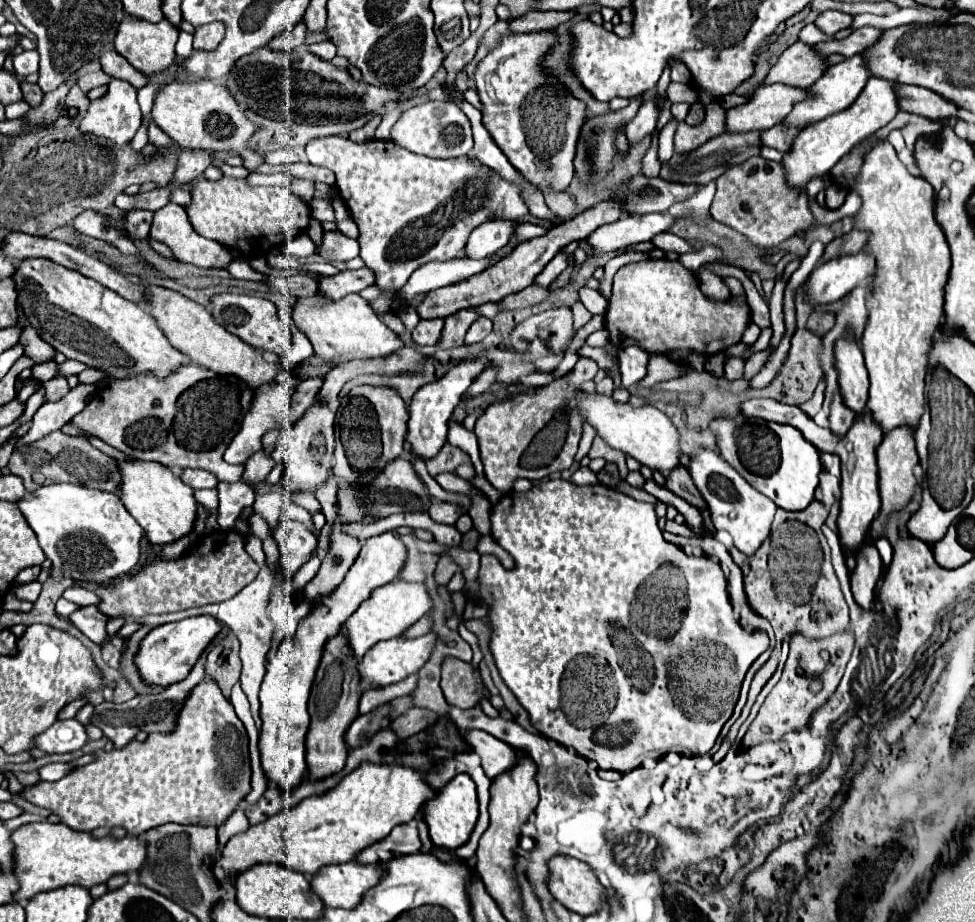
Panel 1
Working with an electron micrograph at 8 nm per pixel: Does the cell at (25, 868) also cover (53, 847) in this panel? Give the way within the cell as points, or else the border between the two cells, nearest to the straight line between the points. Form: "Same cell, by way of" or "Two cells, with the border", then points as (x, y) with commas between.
Same cell, by way of (36, 853)

